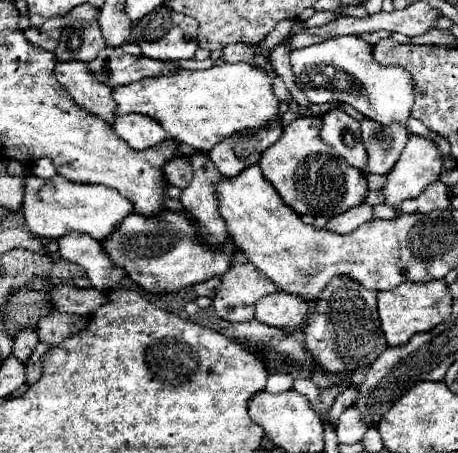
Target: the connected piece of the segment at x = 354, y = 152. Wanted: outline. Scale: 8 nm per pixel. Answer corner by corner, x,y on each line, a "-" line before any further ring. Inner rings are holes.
332,109
322,117
320,139
332,145
340,157
344,157
352,167
364,169
366,151
360,139
360,121
350,117
342,109

